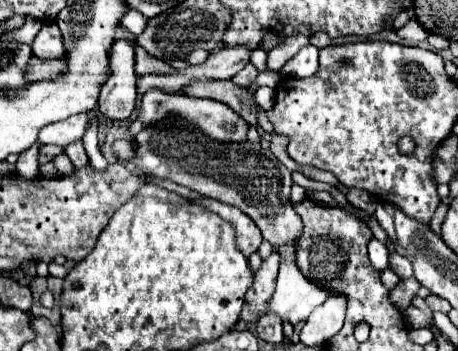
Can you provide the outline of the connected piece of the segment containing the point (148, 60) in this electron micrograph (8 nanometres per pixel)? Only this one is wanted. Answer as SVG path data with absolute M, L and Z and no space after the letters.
M134 45L136 49L136 75L144 77L144 75L168 75L172 71L176 71L170 63L160 61L148 53L144 53L144 49L140 49L138 45Z

